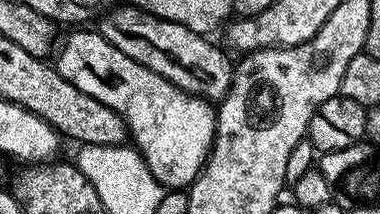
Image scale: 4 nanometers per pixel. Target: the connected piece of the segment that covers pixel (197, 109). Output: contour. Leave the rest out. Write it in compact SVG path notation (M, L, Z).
M73 29L65 39L65 44L56 52L55 69L75 89L87 93L87 97L95 97L95 101L103 101L107 109L119 113L125 122L125 130L132 146L141 152L147 169L157 178L158 184L165 189L185 189L197 178L197 174L209 158L209 150L213 148L213 138L217 132L217 113L210 100L192 95L179 89L167 77L159 77L147 65L139 65L139 61L131 61L127 53L119 53L111 41L104 39L95 29Z

